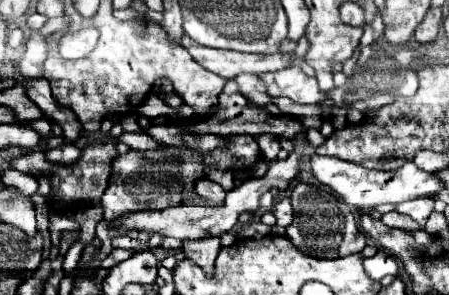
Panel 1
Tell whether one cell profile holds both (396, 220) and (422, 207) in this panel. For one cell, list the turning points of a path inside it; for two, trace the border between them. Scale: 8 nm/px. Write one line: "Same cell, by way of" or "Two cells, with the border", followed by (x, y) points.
Two cells, with the border (396, 211), (400, 212), (401, 214), (407, 215), (408, 217), (411, 217), (413, 220), (416, 220), (422, 227)

